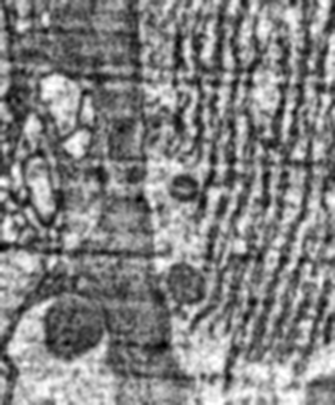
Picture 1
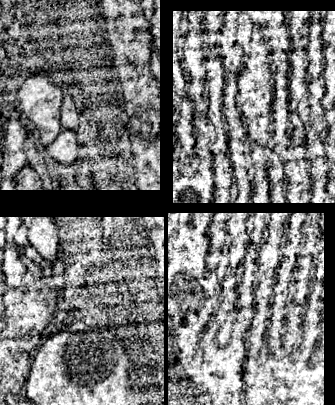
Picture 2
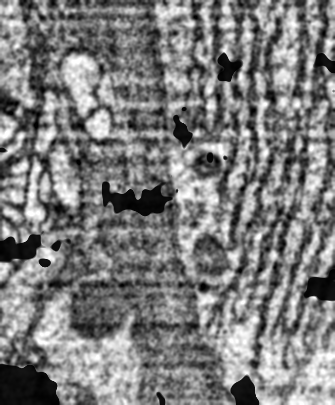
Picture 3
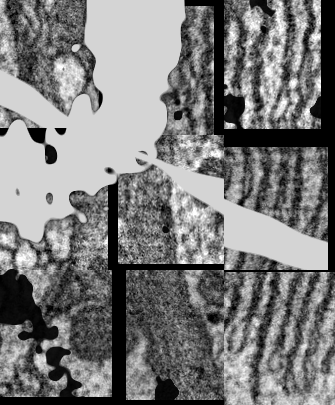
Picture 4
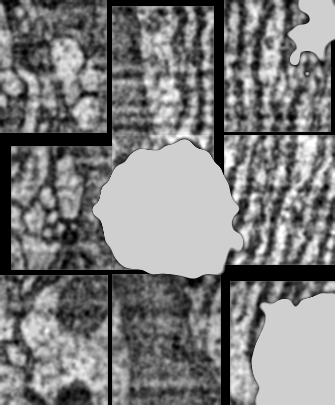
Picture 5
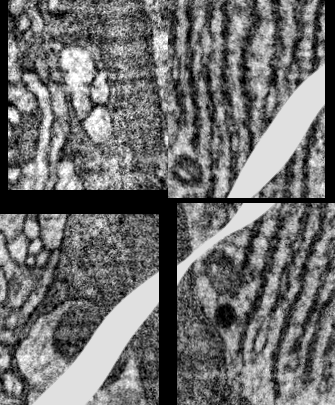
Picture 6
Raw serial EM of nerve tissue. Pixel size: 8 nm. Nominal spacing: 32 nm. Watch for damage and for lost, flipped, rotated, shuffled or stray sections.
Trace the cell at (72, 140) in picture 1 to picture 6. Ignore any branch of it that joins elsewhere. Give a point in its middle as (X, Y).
(99, 127)

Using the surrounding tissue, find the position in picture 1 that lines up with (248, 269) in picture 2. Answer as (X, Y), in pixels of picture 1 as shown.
(249, 268)

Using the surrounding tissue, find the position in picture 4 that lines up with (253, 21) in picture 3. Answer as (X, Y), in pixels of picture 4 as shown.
(237, 22)

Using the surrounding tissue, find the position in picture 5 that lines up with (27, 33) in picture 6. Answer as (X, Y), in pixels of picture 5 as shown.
(21, 24)

